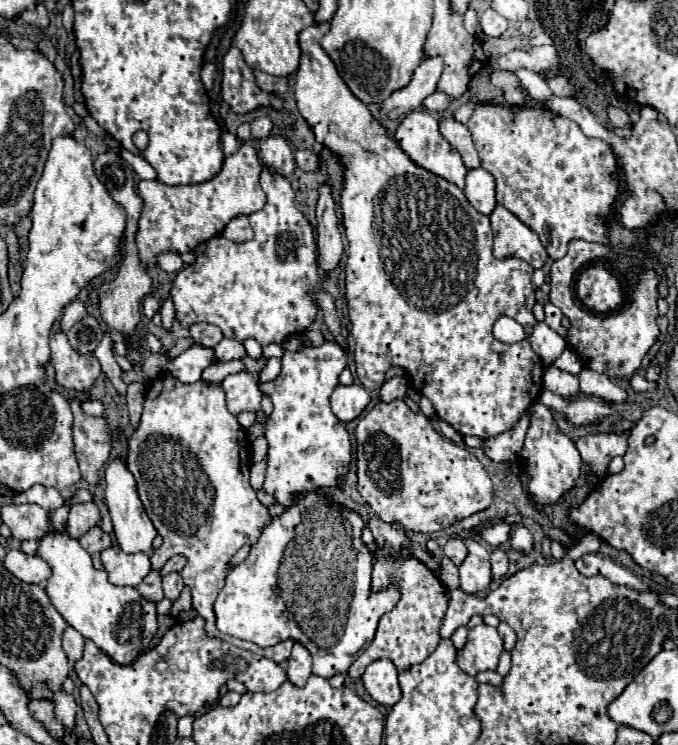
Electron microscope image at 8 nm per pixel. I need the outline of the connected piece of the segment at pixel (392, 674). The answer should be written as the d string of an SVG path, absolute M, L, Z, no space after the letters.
M375 660L367 666L367 670L361 676L363 686L367 694L383 706L393 706L401 698L399 682L397 682L397 670L391 664L391 660Z

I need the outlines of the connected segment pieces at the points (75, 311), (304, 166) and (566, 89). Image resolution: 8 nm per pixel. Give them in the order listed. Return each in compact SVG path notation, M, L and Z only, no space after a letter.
M71 302L65 312L63 312L63 318L61 318L61 330L63 332L69 332L69 328L73 324L77 324L83 316L87 314L87 306L83 302Z
M299 150L295 152L295 162L303 172L315 172L321 166L321 158L313 150Z
M555 74L551 80L549 80L549 88L555 96L571 96L575 92L575 86L571 80L567 80L565 74Z

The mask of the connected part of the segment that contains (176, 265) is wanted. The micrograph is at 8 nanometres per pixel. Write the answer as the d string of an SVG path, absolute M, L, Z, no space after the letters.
M165 252L157 258L157 264L165 270L165 272L179 272L183 268L183 262L179 258L177 252Z

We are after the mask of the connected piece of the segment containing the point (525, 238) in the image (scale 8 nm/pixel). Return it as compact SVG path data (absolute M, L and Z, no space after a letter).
M497 206L491 212L491 228L495 234L493 254L497 258L521 258L533 268L543 268L549 260L539 236L525 226L515 214Z

